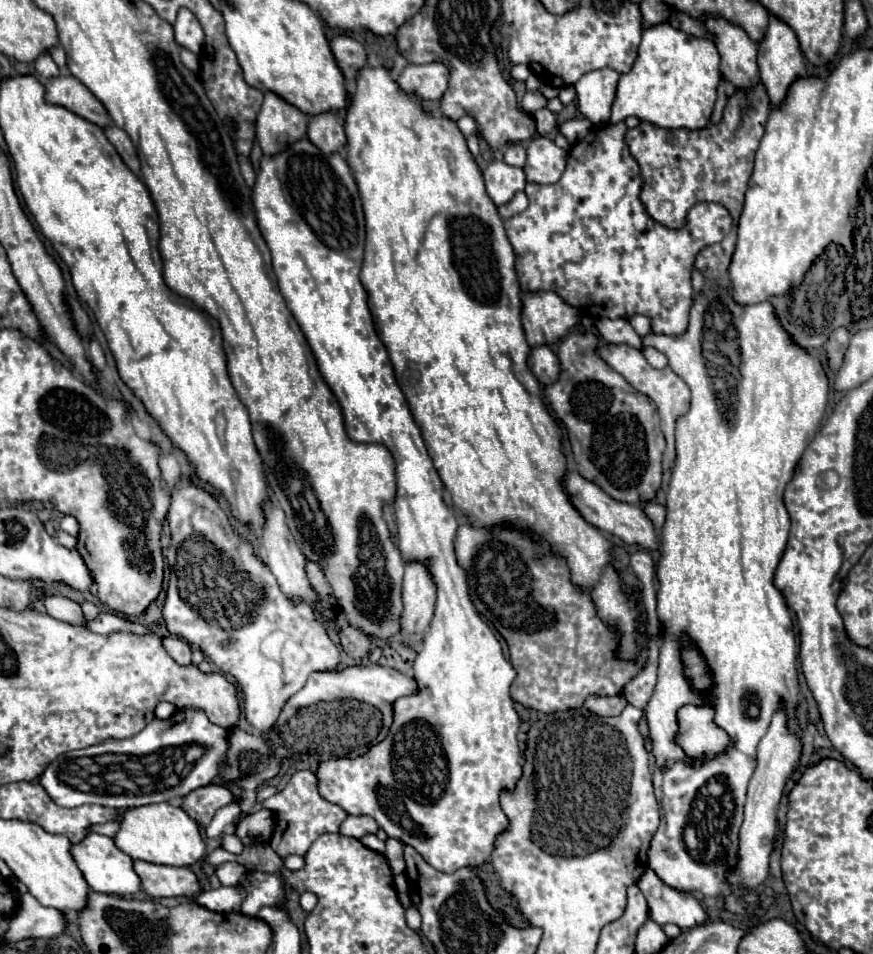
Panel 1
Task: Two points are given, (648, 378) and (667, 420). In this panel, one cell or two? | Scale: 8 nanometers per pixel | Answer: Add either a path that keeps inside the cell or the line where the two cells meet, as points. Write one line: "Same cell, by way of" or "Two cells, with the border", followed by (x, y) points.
Same cell, by way of (667, 392)

